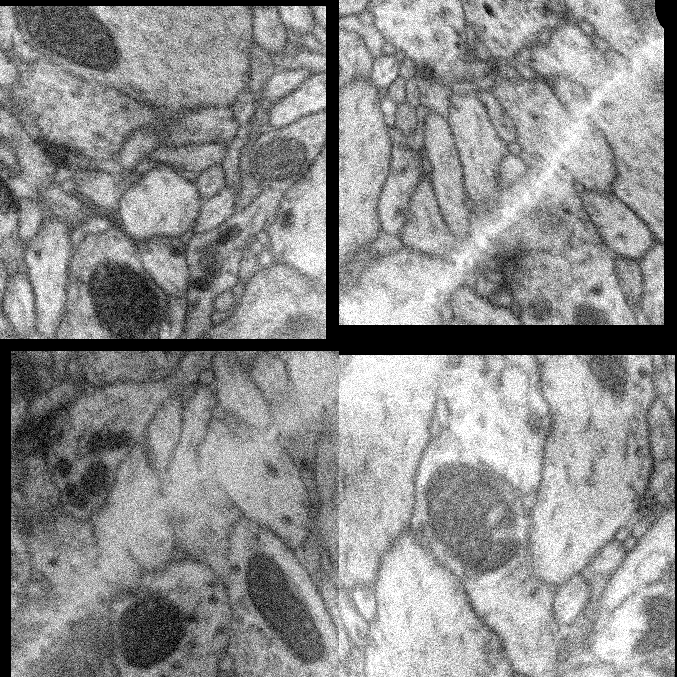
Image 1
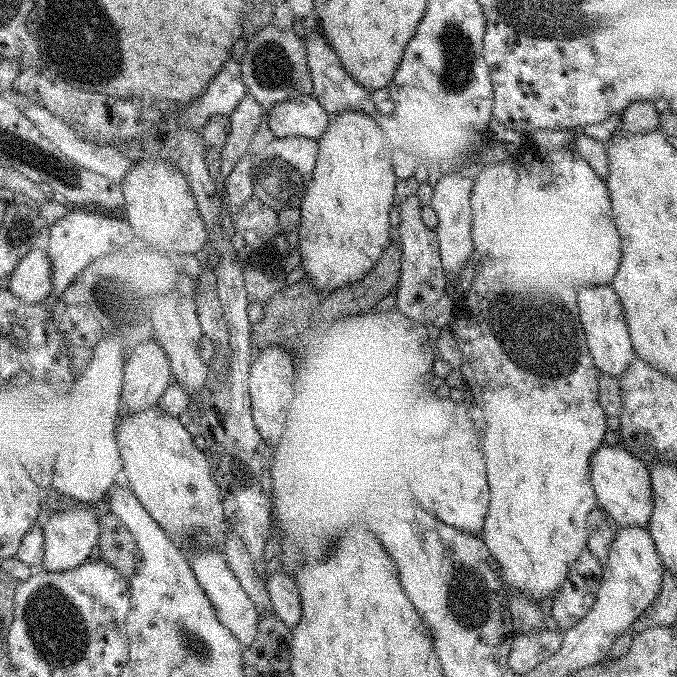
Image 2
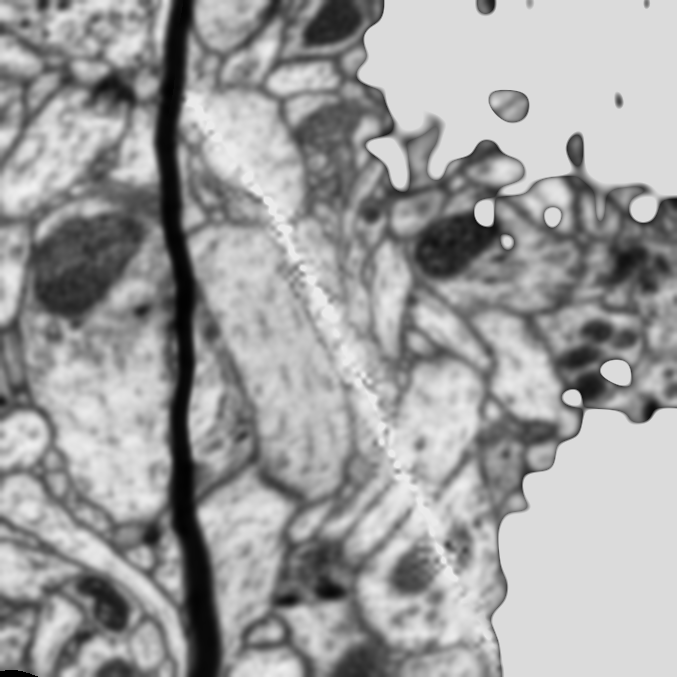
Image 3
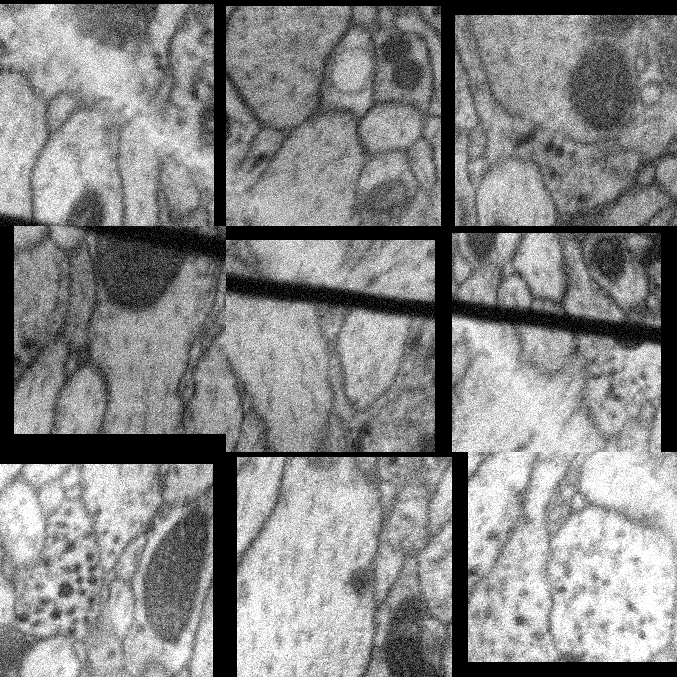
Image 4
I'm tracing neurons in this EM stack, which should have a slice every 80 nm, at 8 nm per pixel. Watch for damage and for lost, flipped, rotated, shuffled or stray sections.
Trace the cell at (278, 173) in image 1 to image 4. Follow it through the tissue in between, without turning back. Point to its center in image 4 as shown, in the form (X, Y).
(387, 188)

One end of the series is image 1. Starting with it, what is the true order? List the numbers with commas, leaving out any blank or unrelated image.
1, 3, 2, 4

